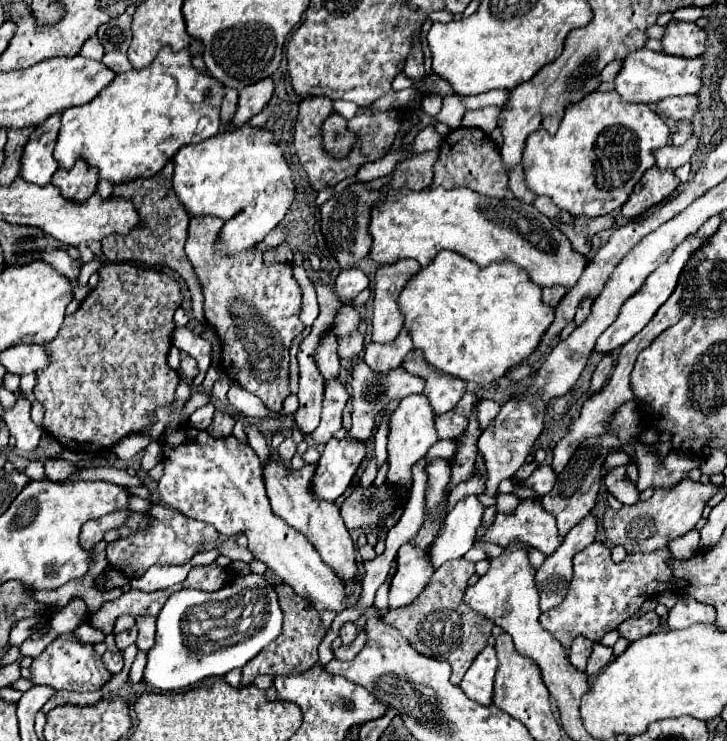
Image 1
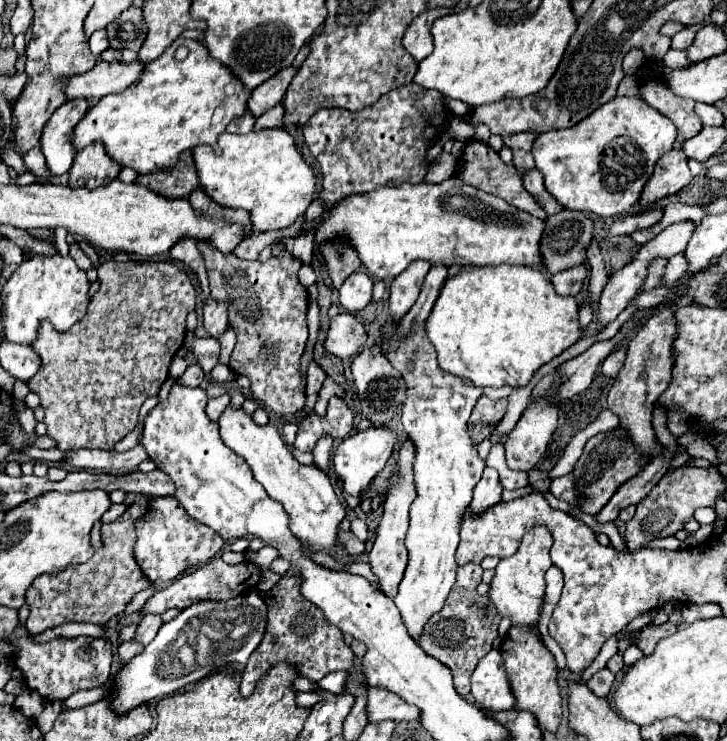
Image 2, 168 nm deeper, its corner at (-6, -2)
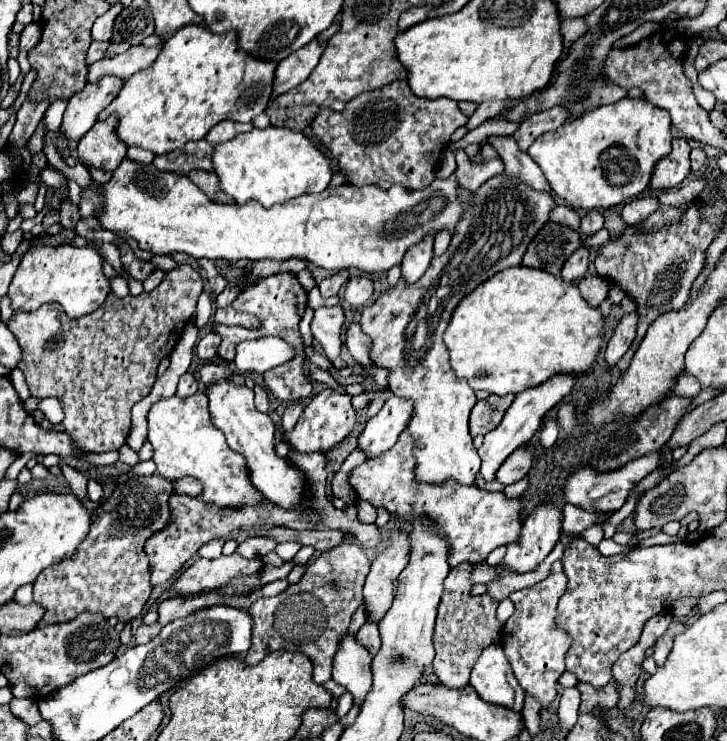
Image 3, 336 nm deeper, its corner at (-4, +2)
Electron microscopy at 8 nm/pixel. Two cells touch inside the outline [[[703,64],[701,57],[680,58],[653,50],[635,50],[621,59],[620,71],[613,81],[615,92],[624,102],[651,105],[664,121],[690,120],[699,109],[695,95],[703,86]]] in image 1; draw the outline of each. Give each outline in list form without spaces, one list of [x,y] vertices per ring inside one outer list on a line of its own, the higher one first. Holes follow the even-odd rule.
[[[635,50],[621,59],[621,68],[614,78],[615,92],[628,103],[644,103],[653,106],[663,98],[680,95],[696,95],[703,86],[701,57],[680,58],[653,50]]]
[[[680,95],[663,98],[653,104],[653,109],[664,121],[682,121],[692,119],[698,108],[698,98],[695,95]]]

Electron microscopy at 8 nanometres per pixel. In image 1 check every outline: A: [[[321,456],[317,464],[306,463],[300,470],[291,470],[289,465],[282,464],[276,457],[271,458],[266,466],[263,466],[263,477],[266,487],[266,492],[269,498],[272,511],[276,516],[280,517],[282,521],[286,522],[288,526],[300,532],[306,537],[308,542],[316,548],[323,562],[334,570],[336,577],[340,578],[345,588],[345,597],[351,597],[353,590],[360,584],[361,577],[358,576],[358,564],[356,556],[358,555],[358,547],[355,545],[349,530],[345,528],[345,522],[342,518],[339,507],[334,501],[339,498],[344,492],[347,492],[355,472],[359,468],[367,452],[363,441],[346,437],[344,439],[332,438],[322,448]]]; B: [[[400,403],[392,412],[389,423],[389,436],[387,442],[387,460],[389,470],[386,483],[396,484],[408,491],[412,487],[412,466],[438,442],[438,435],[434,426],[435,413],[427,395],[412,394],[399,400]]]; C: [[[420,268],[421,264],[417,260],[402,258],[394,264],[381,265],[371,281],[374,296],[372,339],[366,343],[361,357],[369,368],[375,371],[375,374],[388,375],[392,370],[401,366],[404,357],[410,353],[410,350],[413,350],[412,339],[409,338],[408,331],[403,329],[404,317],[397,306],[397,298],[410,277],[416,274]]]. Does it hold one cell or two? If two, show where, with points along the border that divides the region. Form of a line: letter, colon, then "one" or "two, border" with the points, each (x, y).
A: two, border (317, 464), (310, 480), (310, 493), (316, 499), (333, 502)
B: one
C: two, border (402, 328), (391, 342), (378, 343), (371, 341)

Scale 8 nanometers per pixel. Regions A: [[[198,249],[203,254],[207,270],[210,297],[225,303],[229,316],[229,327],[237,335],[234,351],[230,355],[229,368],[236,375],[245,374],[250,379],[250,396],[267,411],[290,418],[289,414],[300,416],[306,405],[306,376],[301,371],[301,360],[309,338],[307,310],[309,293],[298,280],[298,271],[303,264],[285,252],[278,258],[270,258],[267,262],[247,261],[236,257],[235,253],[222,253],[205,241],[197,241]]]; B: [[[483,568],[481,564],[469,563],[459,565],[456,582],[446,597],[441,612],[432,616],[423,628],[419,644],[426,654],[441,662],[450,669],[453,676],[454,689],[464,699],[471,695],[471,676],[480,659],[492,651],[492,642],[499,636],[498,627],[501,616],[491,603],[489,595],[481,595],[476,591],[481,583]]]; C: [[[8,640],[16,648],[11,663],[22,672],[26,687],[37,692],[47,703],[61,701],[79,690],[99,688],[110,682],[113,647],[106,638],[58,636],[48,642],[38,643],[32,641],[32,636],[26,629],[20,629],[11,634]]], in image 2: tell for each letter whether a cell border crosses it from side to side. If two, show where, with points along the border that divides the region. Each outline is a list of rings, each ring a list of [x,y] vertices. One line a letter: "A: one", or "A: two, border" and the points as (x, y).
A: one
B: one
C: one

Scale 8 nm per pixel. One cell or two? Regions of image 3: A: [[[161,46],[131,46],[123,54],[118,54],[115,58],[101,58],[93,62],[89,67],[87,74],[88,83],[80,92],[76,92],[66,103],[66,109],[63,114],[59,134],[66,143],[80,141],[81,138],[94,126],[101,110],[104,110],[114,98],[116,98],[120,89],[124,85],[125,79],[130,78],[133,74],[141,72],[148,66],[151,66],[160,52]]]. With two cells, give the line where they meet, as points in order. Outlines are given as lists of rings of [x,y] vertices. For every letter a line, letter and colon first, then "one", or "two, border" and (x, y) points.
A: two, border (124, 80), (113, 75), (106, 75), (95, 82), (88, 83)

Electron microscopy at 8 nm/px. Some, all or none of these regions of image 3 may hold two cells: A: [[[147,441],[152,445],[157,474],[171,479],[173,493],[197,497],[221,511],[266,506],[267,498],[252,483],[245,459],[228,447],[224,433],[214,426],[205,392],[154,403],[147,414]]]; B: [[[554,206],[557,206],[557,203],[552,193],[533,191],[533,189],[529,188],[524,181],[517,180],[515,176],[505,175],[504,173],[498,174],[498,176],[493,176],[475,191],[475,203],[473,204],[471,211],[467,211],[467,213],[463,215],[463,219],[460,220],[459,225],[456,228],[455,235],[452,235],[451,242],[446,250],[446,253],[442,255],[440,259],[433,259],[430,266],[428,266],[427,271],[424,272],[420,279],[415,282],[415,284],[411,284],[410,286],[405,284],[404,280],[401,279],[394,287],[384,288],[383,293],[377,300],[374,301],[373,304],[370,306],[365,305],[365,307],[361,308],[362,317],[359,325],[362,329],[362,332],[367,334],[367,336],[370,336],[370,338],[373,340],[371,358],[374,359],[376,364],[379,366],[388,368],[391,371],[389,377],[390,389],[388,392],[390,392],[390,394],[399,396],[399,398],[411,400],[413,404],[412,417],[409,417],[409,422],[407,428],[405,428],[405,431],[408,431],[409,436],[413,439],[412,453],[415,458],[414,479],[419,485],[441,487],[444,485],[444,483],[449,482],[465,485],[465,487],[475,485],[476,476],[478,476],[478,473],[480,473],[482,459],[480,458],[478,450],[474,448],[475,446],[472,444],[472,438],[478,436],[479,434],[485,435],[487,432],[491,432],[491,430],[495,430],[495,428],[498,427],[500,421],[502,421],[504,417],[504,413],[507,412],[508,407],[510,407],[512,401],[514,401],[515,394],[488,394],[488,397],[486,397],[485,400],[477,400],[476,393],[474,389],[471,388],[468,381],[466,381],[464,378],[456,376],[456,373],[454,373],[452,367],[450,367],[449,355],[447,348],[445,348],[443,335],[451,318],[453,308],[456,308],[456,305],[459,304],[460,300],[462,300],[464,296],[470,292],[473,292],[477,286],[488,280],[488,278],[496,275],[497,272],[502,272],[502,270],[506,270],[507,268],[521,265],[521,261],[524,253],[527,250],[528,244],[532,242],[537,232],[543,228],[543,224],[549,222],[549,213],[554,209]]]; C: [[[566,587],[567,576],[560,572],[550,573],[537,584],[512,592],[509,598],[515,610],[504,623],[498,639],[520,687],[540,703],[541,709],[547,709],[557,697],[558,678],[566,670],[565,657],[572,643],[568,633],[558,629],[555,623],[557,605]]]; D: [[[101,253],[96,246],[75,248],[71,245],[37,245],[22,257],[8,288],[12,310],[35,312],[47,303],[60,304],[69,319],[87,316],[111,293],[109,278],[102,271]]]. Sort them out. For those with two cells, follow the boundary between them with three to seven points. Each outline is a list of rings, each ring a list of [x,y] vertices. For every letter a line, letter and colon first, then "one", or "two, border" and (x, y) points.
A: two, border (171, 479), (192, 476), (200, 484), (198, 496)
B: two, border (477, 400), (468, 414), (468, 428), (473, 436)
C: one
D: one

